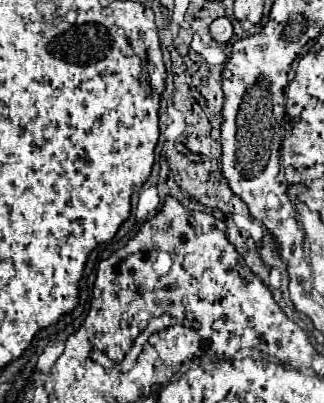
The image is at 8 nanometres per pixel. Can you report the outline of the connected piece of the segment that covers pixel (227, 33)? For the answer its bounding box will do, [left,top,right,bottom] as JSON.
[211,18,233,44]

